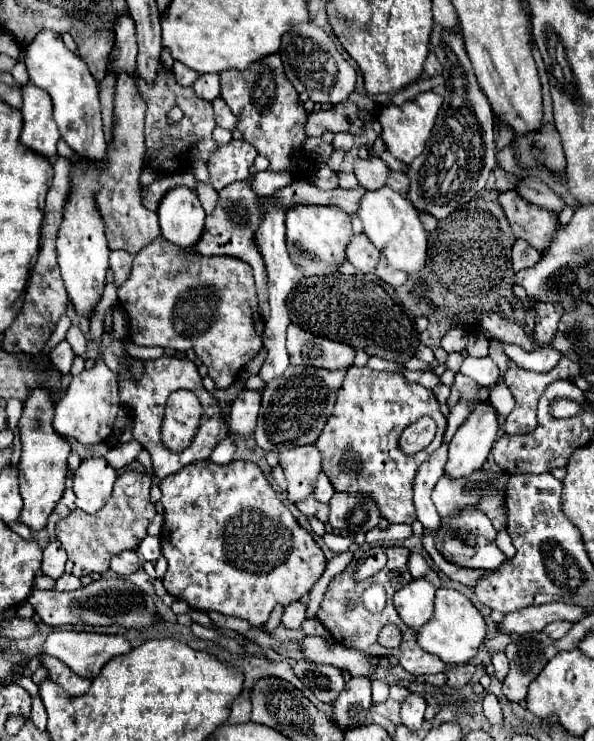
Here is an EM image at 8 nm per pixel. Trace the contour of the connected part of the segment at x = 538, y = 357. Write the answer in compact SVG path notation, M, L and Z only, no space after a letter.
M501 342L501 346L507 356L520 367L535 372L547 372L554 368L562 354L555 349L544 348L534 352L526 352L515 344Z

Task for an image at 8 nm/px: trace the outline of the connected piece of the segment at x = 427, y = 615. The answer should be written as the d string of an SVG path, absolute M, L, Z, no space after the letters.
M418 578L394 594L394 606L400 620L416 634L434 614L434 592L436 588L428 580Z

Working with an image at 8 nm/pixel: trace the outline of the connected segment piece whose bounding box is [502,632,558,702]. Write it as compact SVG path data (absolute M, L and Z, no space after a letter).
M528 632L506 646L510 672L502 682L502 692L508 700L520 702L526 698L528 684L542 668L558 654L554 640L544 632Z

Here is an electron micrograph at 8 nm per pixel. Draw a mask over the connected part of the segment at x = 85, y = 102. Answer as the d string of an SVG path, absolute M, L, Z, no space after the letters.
M44 30L40 36L24 52L22 60L26 62L30 82L38 88L46 90L52 98L54 106L54 120L60 128L60 136L64 142L84 158L98 158L104 160L106 154L106 140L102 132L102 118L100 118L100 98L98 98L98 82L92 78L86 62L70 52L62 42L60 34Z

